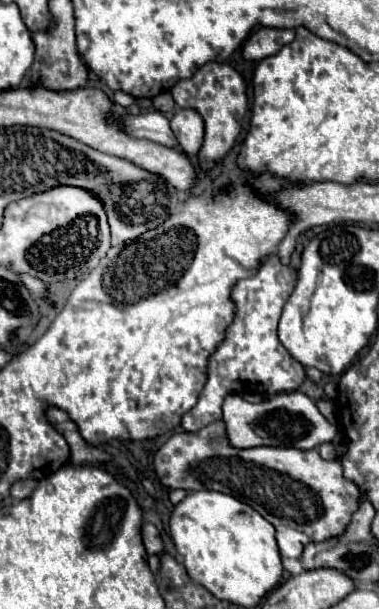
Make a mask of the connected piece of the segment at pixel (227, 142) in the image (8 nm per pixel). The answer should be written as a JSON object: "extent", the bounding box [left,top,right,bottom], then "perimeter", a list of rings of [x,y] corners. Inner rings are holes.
{"extent":[170,62,248,168],"perimeter":[[[210,62],[204,64],[192,78],[180,80],[170,88],[170,94],[174,102],[180,108],[194,108],[202,114],[204,126],[206,126],[206,136],[202,150],[198,154],[200,166],[212,168],[214,160],[222,158],[236,142],[242,130],[242,120],[248,110],[248,96],[246,96],[246,80],[242,78],[240,72],[236,72],[232,66],[224,62]]]}

